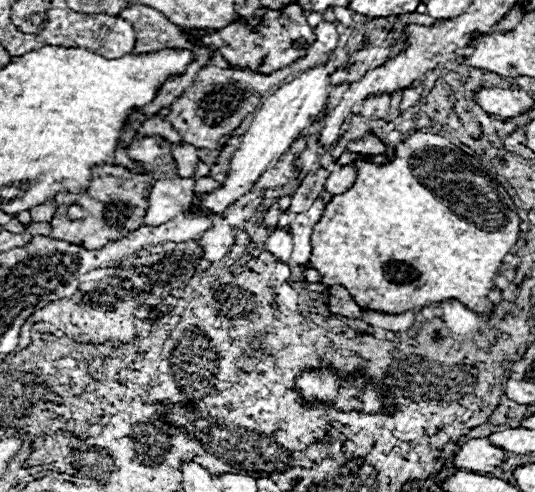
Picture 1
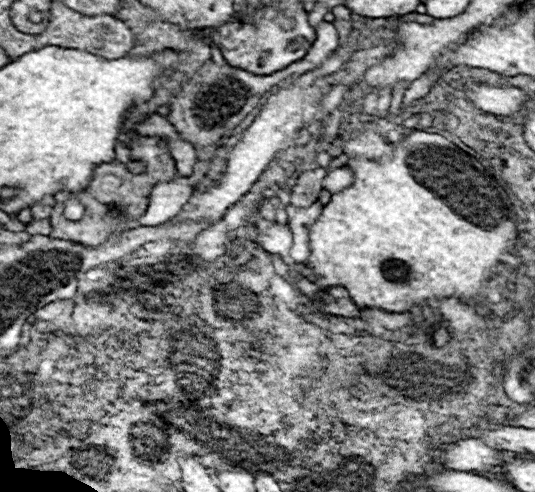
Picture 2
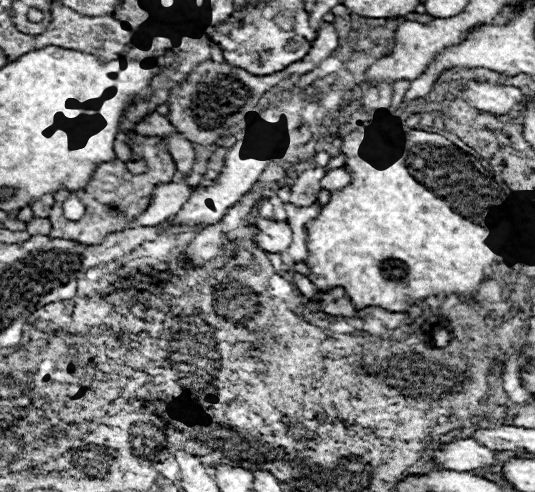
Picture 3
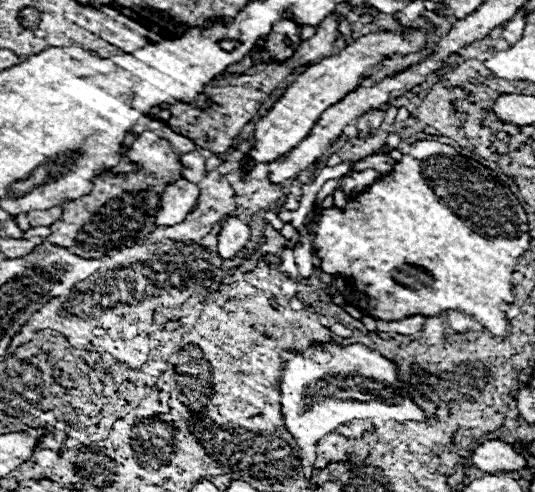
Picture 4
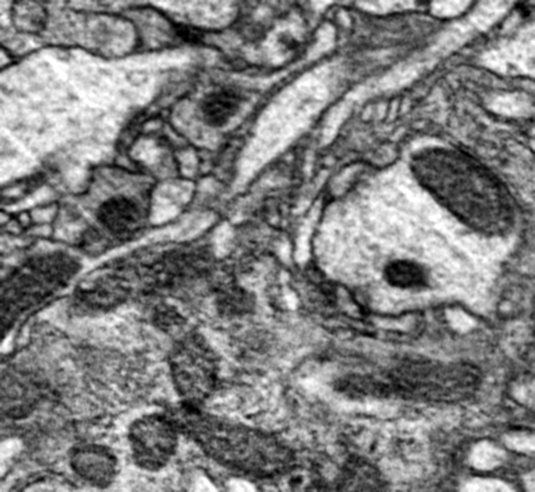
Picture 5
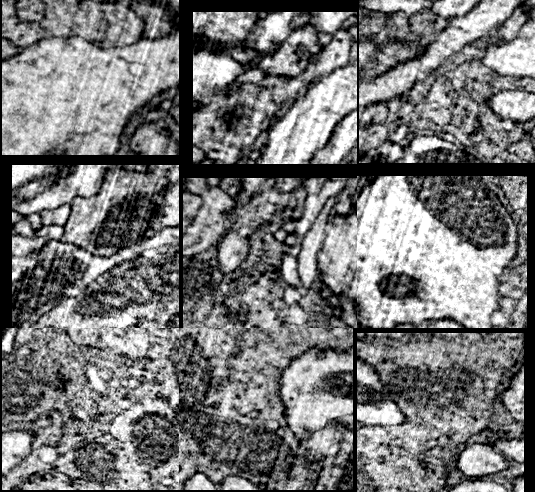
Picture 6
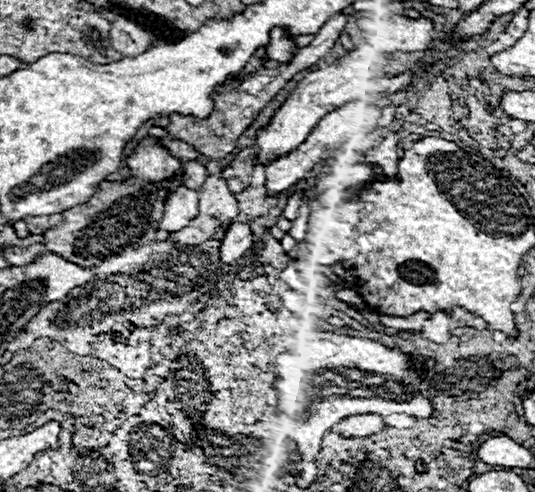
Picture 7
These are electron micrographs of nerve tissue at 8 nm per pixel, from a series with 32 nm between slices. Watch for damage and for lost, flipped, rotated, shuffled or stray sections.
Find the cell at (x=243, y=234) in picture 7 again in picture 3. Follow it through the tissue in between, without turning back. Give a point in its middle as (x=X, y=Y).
(x=208, y=243)

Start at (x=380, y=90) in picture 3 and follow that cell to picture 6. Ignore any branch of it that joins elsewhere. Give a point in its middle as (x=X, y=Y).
(x=374, y=115)

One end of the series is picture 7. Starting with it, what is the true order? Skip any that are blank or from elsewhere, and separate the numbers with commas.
7, 4, 6, 5, 1, 2, 3

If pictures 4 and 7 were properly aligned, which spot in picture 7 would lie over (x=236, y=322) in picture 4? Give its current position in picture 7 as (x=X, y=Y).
(x=234, y=328)

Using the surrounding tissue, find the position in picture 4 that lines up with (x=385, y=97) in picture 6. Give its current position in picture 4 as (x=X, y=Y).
(x=384, y=99)

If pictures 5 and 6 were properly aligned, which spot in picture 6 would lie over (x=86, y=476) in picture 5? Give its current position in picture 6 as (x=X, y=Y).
(x=88, y=473)

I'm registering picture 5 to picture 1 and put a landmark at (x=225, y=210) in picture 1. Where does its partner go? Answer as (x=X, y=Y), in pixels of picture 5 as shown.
(x=225, y=210)

